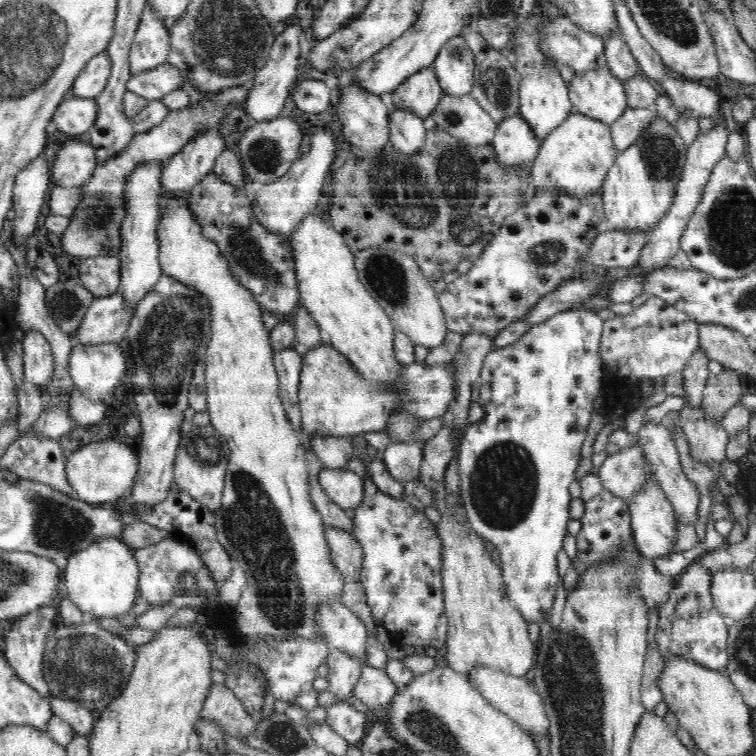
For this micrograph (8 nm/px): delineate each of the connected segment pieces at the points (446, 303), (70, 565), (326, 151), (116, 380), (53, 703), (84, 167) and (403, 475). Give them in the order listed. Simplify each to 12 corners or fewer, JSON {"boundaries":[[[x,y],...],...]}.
{"boundaries":[[[535,191],[470,270],[437,294],[448,330],[526,322],[564,282],[597,288],[610,308],[589,261],[612,230],[601,192]],[[100,537],[68,557],[64,584],[87,617],[136,602],[133,549]],[[316,132],[308,154],[264,185],[245,178],[254,218],[289,239],[314,212],[334,162],[334,140]],[[74,344],[69,376],[105,401],[126,372],[118,344]],[[48,696],[52,713],[88,737],[94,714],[78,701]],[[87,138],[63,143],[51,170],[54,186],[81,188],[95,173]],[[422,442],[390,443],[383,461],[400,483],[423,466]]]}

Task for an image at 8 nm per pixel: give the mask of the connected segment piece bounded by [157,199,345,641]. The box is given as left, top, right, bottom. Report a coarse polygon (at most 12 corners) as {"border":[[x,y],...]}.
{"border":[[188,201],[162,274],[205,299],[227,440],[218,541],[237,631],[322,636],[345,584],[286,418],[263,308]]}

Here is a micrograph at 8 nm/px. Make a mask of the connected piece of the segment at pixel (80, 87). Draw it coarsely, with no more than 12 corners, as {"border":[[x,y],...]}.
{"border":[[107,51],[96,55],[74,80],[72,95],[96,99],[111,66]]}

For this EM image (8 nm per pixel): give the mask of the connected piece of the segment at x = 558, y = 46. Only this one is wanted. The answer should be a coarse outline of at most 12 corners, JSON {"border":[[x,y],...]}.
{"border":[[549,20],[543,52],[574,74],[607,66],[605,40]]}

